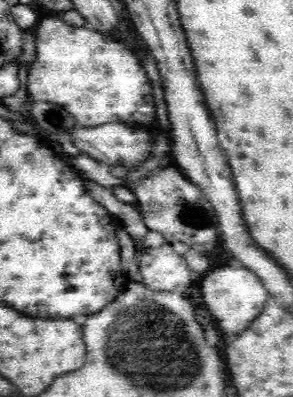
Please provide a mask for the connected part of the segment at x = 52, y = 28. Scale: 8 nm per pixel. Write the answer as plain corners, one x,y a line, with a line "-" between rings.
45,17
33,31
36,59
29,65
26,82
27,97
32,103
36,100
58,102
84,126
110,122
154,126
157,108
152,98
152,82
131,49
124,48
118,39
82,26
68,26
55,17

